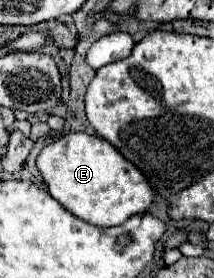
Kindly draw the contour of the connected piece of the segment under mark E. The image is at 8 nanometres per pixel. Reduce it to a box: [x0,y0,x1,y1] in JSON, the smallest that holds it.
[36,133,154,225]

